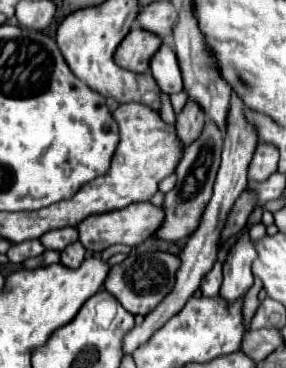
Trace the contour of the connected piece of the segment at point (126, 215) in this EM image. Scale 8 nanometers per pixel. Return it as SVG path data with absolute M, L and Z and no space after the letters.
M131 203L123 209L117 211L109 211L109 213L101 213L101 215L89 215L87 219L83 219L77 225L79 231L79 241L81 245L91 251L91 253L101 253L103 249L115 245L115 243L123 243L123 245L139 245L145 239L151 237L151 233L155 233L155 229L161 225L163 221L163 209L155 207L151 203Z

